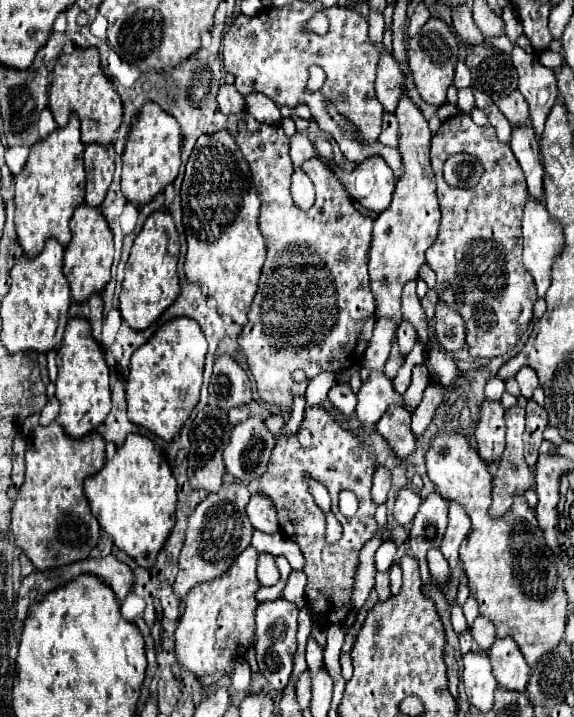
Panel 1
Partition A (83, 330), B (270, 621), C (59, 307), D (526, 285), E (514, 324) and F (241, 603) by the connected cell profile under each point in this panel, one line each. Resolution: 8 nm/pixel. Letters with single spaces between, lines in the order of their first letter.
A
B
C
D E
F

